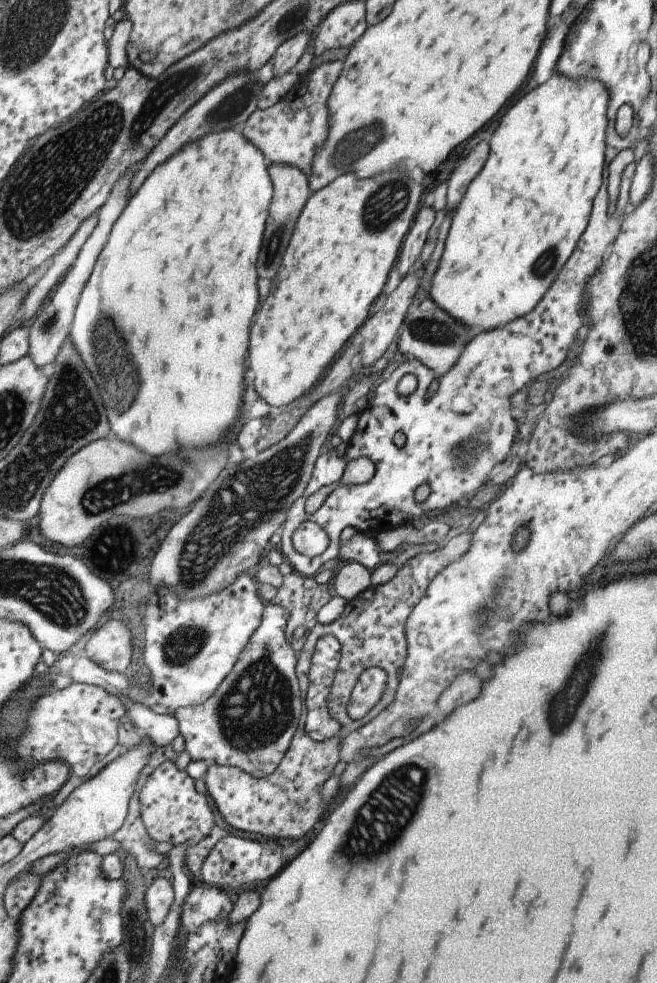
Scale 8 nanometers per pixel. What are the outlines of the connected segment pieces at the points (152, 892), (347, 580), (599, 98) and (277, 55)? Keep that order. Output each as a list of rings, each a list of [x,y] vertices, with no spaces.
[[[163,877],[148,881],[148,890],[145,893],[146,908],[148,908],[148,916],[152,920],[154,926],[160,926],[174,904],[173,882]]]
[[[347,562],[336,569],[334,592],[347,601],[356,598],[358,594],[372,587],[370,578],[372,570],[368,570],[360,562]]]
[[[554,73],[546,84],[540,84],[532,92],[528,92],[524,98],[520,98],[510,110],[502,116],[498,130],[494,132],[490,140],[490,156],[482,168],[482,172],[476,175],[476,178],[470,182],[458,204],[453,217],[448,236],[446,238],[444,252],[439,260],[439,266],[430,282],[430,298],[460,324],[470,328],[484,328],[487,333],[489,330],[499,329],[500,326],[506,326],[508,322],[522,318],[530,314],[542,297],[548,292],[551,284],[556,280],[558,272],[570,258],[570,254],[576,248],[578,238],[586,230],[586,224],[590,220],[591,208],[594,197],[600,190],[604,178],[604,152],[606,152],[606,130],[608,130],[608,102],[610,102],[610,92],[608,88],[596,80],[596,78],[580,78],[572,80],[564,78],[558,73]]]
[[[300,32],[292,38],[286,39],[271,57],[273,64],[273,74],[275,77],[280,77],[286,72],[291,71],[312,39],[313,35],[310,32]]]

